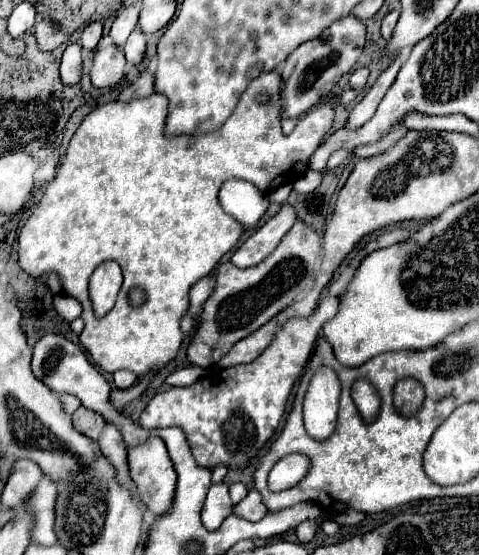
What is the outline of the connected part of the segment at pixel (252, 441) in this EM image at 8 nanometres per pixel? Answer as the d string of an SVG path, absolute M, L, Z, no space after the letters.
M336 297L320 299L316 311L308 317L292 317L278 327L272 343L264 353L248 363L218 369L190 387L172 387L152 397L140 415L140 425L154 427L180 427L188 439L190 451L198 465L212 469L224 463L234 469L246 467L246 463L260 451L260 447L274 435L292 385L298 373L304 369L314 349L320 327L332 319L338 311Z

